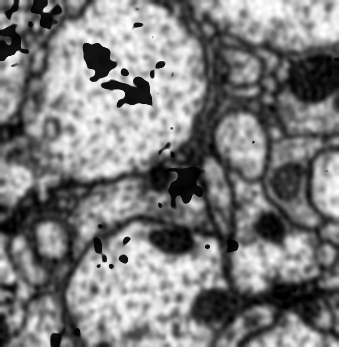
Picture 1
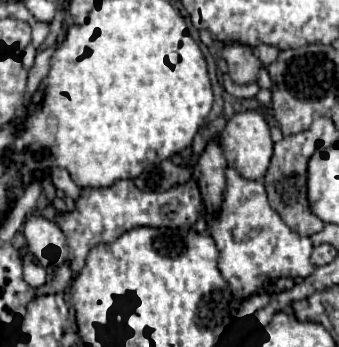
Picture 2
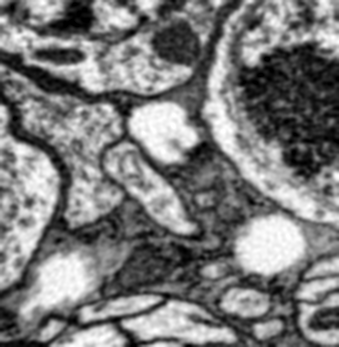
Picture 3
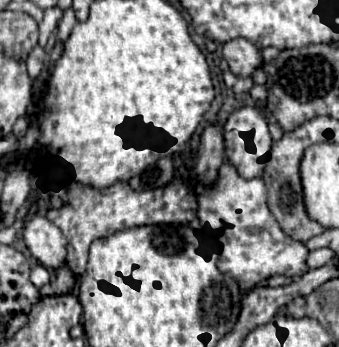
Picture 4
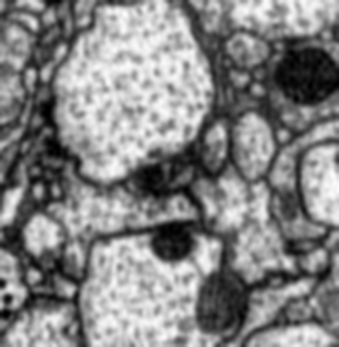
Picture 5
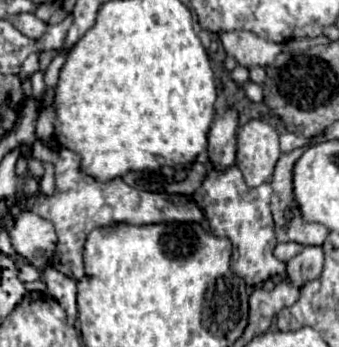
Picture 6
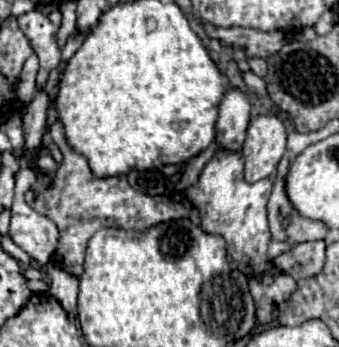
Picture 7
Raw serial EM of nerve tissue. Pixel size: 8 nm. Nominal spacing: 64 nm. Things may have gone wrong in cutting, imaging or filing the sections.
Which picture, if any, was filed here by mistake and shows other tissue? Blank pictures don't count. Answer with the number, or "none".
3

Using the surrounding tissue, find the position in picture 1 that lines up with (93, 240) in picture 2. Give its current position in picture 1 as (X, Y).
(89, 233)

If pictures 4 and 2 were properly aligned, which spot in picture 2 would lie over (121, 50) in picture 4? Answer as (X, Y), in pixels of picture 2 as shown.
(126, 52)

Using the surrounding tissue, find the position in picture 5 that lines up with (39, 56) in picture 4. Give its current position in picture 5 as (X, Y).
(34, 61)

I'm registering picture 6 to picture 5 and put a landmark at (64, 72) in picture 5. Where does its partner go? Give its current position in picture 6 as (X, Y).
(61, 71)

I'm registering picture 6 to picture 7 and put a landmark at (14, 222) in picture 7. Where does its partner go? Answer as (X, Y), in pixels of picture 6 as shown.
(10, 225)

